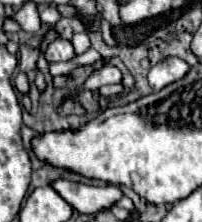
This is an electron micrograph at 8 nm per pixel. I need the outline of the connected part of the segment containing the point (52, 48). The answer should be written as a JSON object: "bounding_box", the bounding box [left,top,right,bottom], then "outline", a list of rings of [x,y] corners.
{"bounding_box":[44,38,76,62],"outline":[[[56,38],[54,42],[48,44],[44,56],[46,56],[48,62],[68,62],[68,60],[72,60],[76,54],[74,54],[74,48],[72,48],[72,42],[70,42],[70,40]]]}

